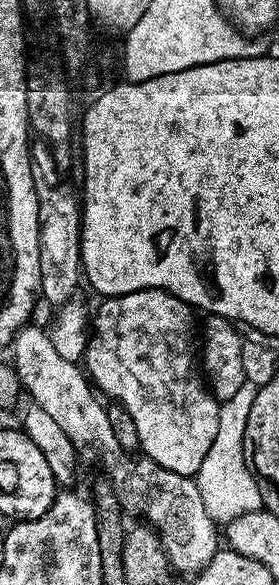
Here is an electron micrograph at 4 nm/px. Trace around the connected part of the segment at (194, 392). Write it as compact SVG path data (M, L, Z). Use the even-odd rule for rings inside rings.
M160 289L109 297L102 303L105 304L95 311L83 360L92 386L102 396L110 395L110 400L123 404L127 413L131 413L135 429L139 429L141 451L148 458L163 465L163 469L171 469L171 473L196 476L203 465L203 457L207 457L207 449L211 449L211 441L215 441L221 409L203 386L199 359L195 354L194 308L170 291Z

